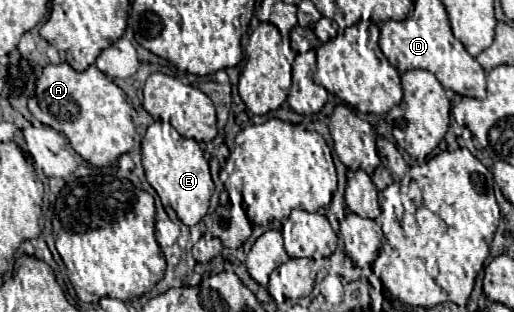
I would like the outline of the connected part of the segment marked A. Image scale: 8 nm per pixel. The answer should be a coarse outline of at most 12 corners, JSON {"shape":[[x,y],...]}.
{"shape":[[48,64],[28,108],[92,166],[132,150],[126,94]]}

